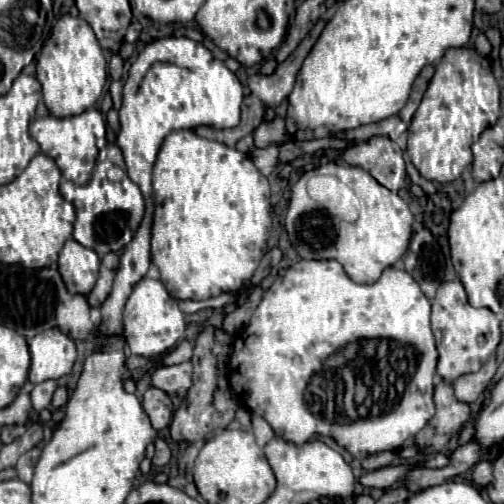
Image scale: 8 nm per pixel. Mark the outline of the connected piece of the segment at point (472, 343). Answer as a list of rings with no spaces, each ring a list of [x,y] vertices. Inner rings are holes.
[[[459,280],[443,282],[437,288],[437,296],[433,300],[431,328],[439,350],[437,374],[447,382],[453,382],[463,374],[477,372],[483,366],[483,362],[489,360],[489,356],[495,352],[503,338],[501,320],[497,318],[497,314],[493,314],[489,308],[473,308],[467,302],[467,294]]]

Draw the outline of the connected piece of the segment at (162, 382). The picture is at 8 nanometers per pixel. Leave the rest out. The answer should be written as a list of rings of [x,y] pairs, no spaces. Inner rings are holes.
[[[191,362],[175,364],[175,366],[161,366],[153,374],[153,386],[165,390],[167,394],[177,394],[179,398],[187,396],[187,390],[193,384],[193,368]]]

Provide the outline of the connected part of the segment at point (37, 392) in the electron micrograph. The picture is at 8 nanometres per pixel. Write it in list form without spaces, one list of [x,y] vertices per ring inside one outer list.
[[[45,380],[45,382],[35,384],[35,388],[31,392],[31,402],[33,402],[33,408],[37,412],[41,412],[43,408],[49,408],[51,396],[53,396],[55,388],[57,388],[57,382],[55,380]]]

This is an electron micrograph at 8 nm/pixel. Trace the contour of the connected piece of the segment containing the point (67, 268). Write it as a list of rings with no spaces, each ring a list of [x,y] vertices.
[[[67,240],[59,252],[59,274],[71,294],[89,294],[97,274],[99,274],[99,256],[95,250],[83,248],[75,240]]]

